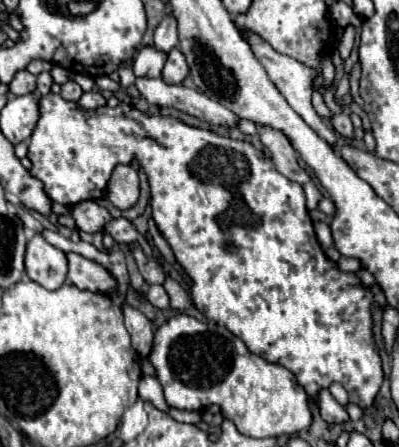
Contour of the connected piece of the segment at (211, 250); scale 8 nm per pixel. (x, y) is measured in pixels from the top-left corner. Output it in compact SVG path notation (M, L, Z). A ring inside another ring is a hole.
M51 92L51 94L39 98L39 120L37 120L37 126L35 126L33 134L31 134L29 154L27 156L33 162L31 174L45 184L47 196L53 202L59 202L59 204L65 204L65 206L73 206L73 204L83 202L83 200L99 200L99 198L103 198L107 182L109 182L109 176L111 176L115 164L119 164L119 162L121 164L129 164L133 158L137 158L139 166L147 172L147 178L149 178L151 206L153 206L153 218L157 222L157 228L163 234L163 238L169 242L169 246L173 248L173 252L177 256L177 262L185 268L185 272L193 280L191 296L193 296L195 308L201 314L205 314L205 318L215 320L219 326L225 326L229 332L239 336L247 344L247 348L251 352L255 352L257 356L263 356L267 362L273 362L273 364L279 364L279 366L291 370L295 374L297 382L309 394L309 398L317 396L317 392L321 388L327 388L331 382L341 382L345 386L345 390L349 392L349 402L355 402L361 408L367 408L367 406L373 404L373 400L375 400L375 396L377 396L377 392L381 388L381 382L383 382L381 358L377 354L375 340L373 340L373 334L371 334L371 302L373 302L373 294L355 274L339 272L337 264L331 262L323 254L321 246L317 246L315 232L313 232L313 222L311 222L311 218L307 214L307 208L305 208L303 188L299 184L287 180L283 174L279 174L275 164L269 158L265 158L261 152L257 152L251 144L239 142L239 140L231 140L231 138L223 138L223 136L217 136L217 134L213 134L209 130L187 126L187 124L183 124L183 122L179 122L179 120L175 120L171 116L147 116L147 114L135 110L129 104L119 104L115 108L103 106L103 108L97 108L97 110L85 110L85 108L79 108L77 102L67 102L59 94ZM227 242L235 242L237 250L229 252L225 248Z

